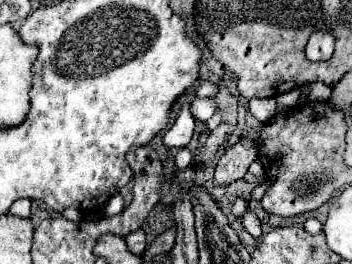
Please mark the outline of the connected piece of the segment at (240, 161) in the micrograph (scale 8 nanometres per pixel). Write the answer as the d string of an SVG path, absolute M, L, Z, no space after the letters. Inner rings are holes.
M239 140L235 146L225 150L225 154L221 156L221 160L215 168L213 184L229 186L235 180L243 180L243 176L247 174L249 166L255 158L257 158L255 146L249 140Z

